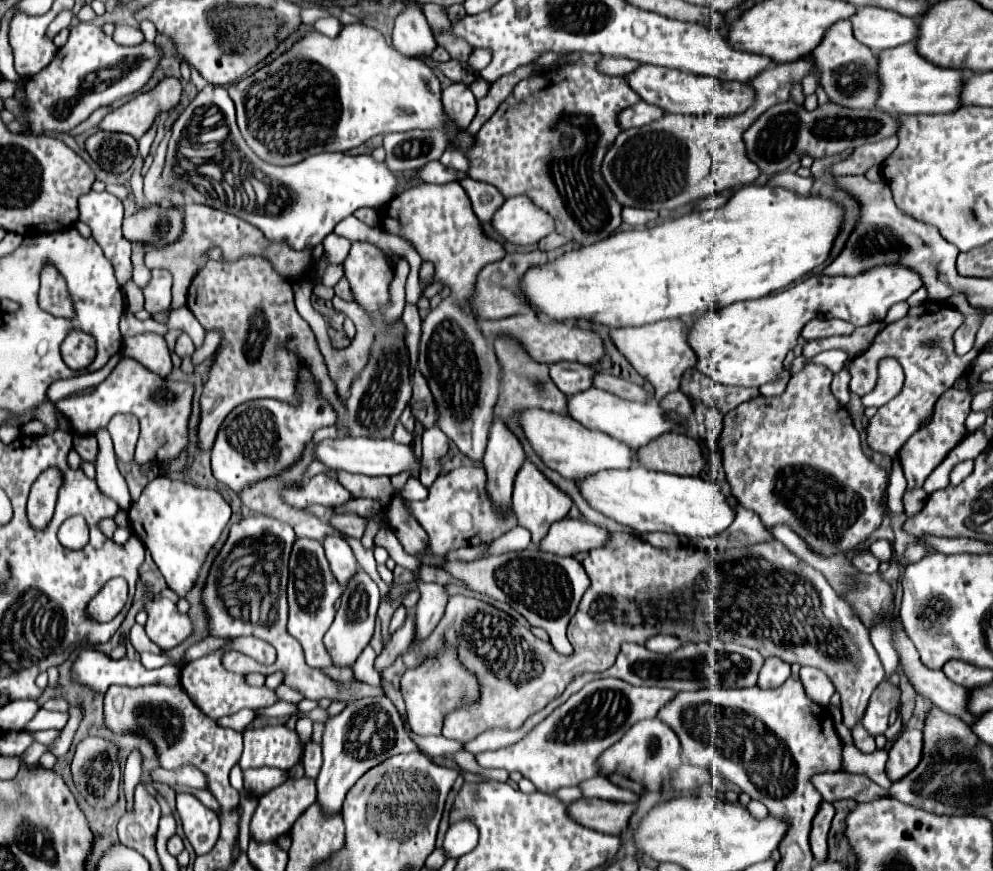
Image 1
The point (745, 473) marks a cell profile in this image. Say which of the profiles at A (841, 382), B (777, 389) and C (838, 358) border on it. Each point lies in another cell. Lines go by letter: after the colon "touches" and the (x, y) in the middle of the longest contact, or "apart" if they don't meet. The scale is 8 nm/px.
A: touches (834, 395)
B: touches (776, 395)
C: touches (826, 367)

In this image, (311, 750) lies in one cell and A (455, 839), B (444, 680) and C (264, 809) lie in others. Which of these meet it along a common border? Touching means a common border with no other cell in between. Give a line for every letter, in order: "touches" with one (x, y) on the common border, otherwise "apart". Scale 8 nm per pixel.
A: apart
B: apart
C: touches (309, 777)

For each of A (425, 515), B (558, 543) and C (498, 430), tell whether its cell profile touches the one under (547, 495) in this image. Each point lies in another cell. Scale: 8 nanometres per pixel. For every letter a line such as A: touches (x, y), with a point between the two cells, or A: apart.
A: touches (515, 513)
B: touches (549, 529)
C: touches (513, 481)

